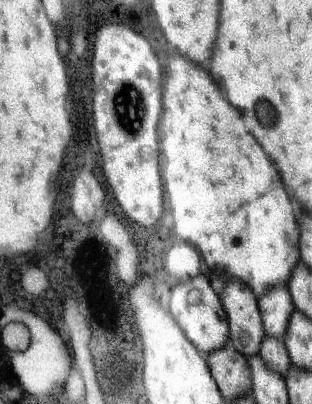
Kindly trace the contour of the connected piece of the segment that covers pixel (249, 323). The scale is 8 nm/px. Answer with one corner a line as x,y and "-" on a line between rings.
229,282
220,298
229,322
229,345
245,357
258,355
265,328
250,287

